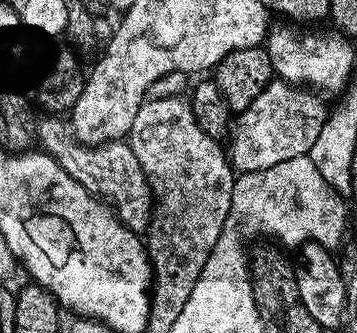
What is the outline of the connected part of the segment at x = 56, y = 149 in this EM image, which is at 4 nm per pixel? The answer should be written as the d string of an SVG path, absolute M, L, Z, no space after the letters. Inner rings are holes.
M45 116L41 123L36 123L35 138L40 149L58 162L83 189L108 204L120 222L134 231L141 232L150 225L151 211L155 203L153 194L145 179L143 168L139 168L139 160L131 152L128 141L118 140L104 142L102 146L84 146L67 132L67 126L60 122L57 116Z

